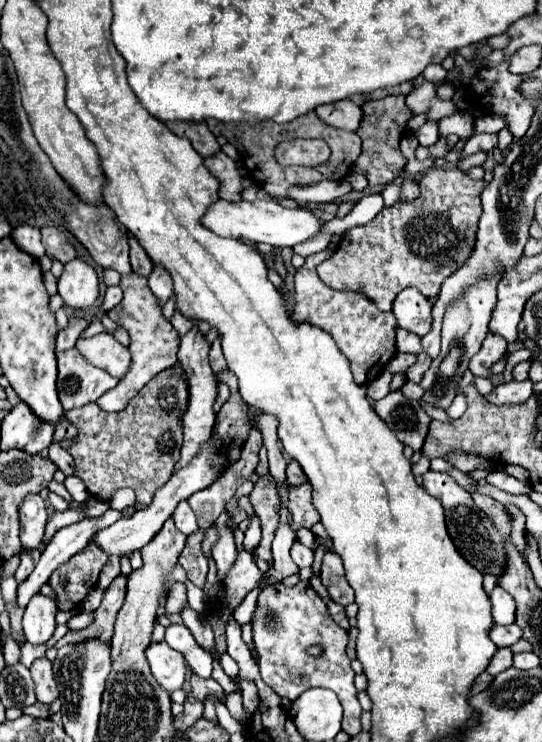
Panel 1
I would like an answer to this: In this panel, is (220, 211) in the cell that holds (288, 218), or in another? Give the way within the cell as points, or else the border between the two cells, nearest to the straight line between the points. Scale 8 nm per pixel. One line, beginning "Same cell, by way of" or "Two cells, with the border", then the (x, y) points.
Same cell, by way of (248, 229)

